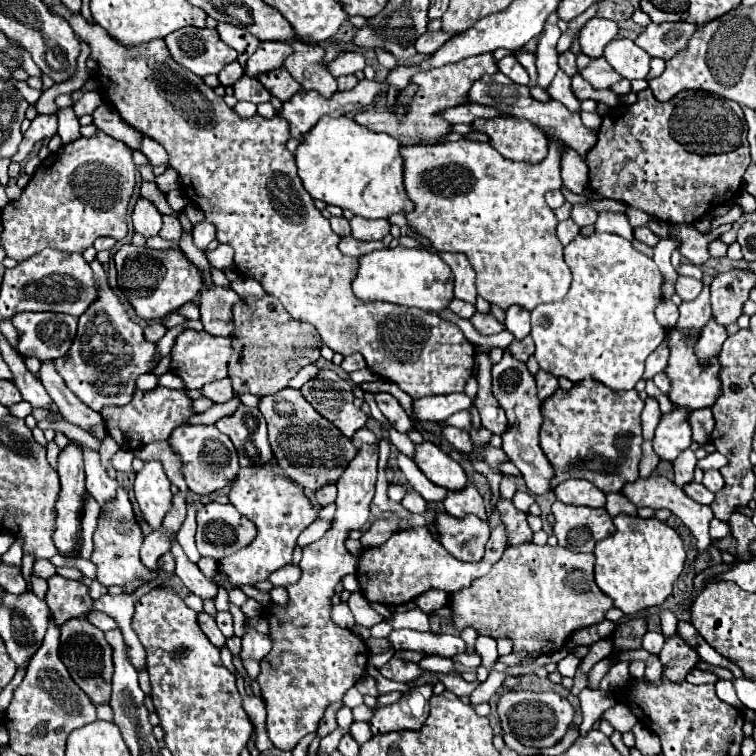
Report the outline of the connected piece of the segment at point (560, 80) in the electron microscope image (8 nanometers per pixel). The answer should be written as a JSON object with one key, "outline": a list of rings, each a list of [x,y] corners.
{"outline":[[[558,70],[558,74],[556,74],[556,78],[554,78],[554,84],[550,86],[550,92],[548,92],[554,100],[558,100],[558,102],[562,102],[568,110],[572,110],[572,112],[582,112],[582,108],[580,108],[580,100],[574,96],[574,92],[572,92],[572,88],[570,88],[570,76],[568,74],[564,74],[562,70]]]}

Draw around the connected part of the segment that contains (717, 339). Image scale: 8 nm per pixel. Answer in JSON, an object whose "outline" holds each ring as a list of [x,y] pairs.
{"outline":[[[714,318],[702,328],[702,334],[700,334],[700,340],[696,344],[696,352],[698,352],[698,358],[702,362],[708,362],[710,358],[718,356],[724,340],[726,340],[726,328],[720,326]]]}

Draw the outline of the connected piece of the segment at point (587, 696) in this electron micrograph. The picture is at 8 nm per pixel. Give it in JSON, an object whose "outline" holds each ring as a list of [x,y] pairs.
{"outline":[[[584,688],[578,694],[578,698],[580,698],[582,714],[584,714],[584,722],[580,724],[580,736],[586,736],[592,730],[592,724],[602,716],[602,712],[612,708],[616,704],[616,700],[610,692],[590,690],[590,688]]]}

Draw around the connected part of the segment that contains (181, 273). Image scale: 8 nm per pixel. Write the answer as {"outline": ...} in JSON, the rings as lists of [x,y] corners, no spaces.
{"outline":[[[126,244],[114,254],[118,270],[118,288],[130,300],[136,314],[144,320],[162,320],[166,314],[192,302],[204,288],[200,270],[186,258],[180,248],[152,250],[148,246]]]}

